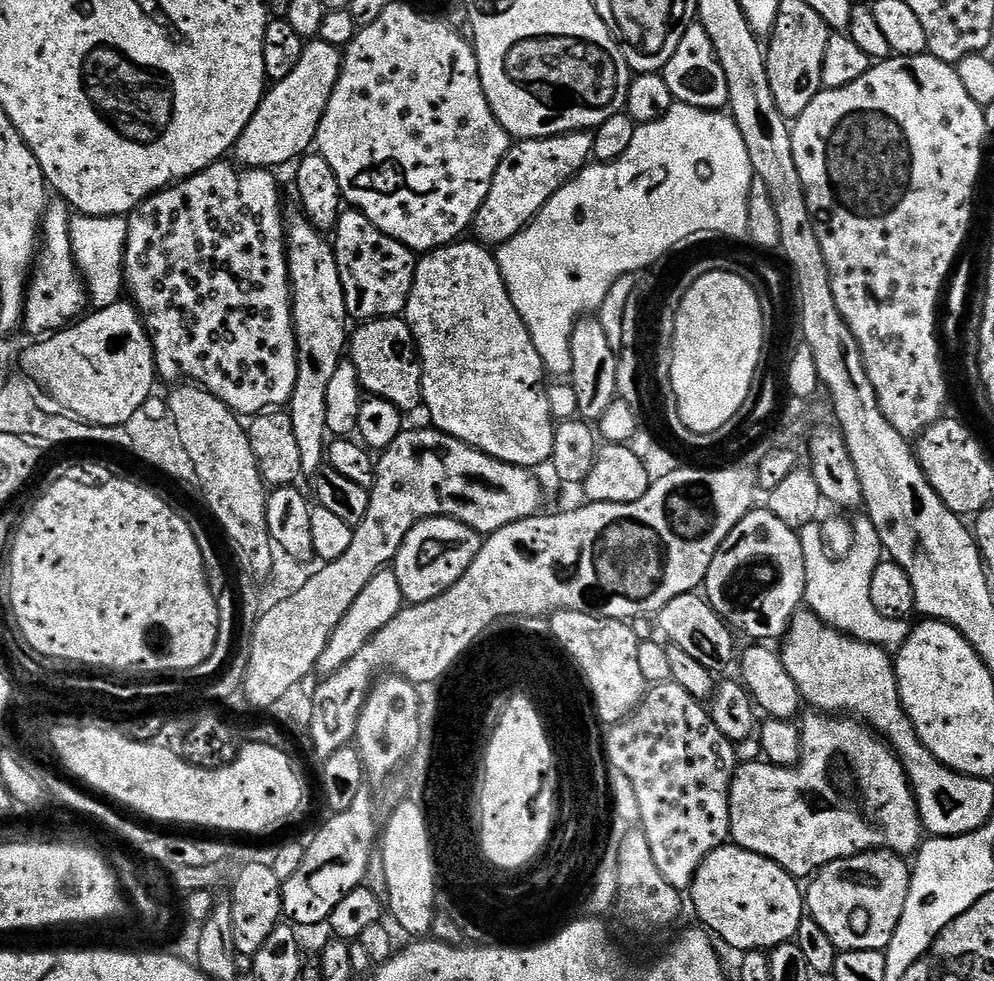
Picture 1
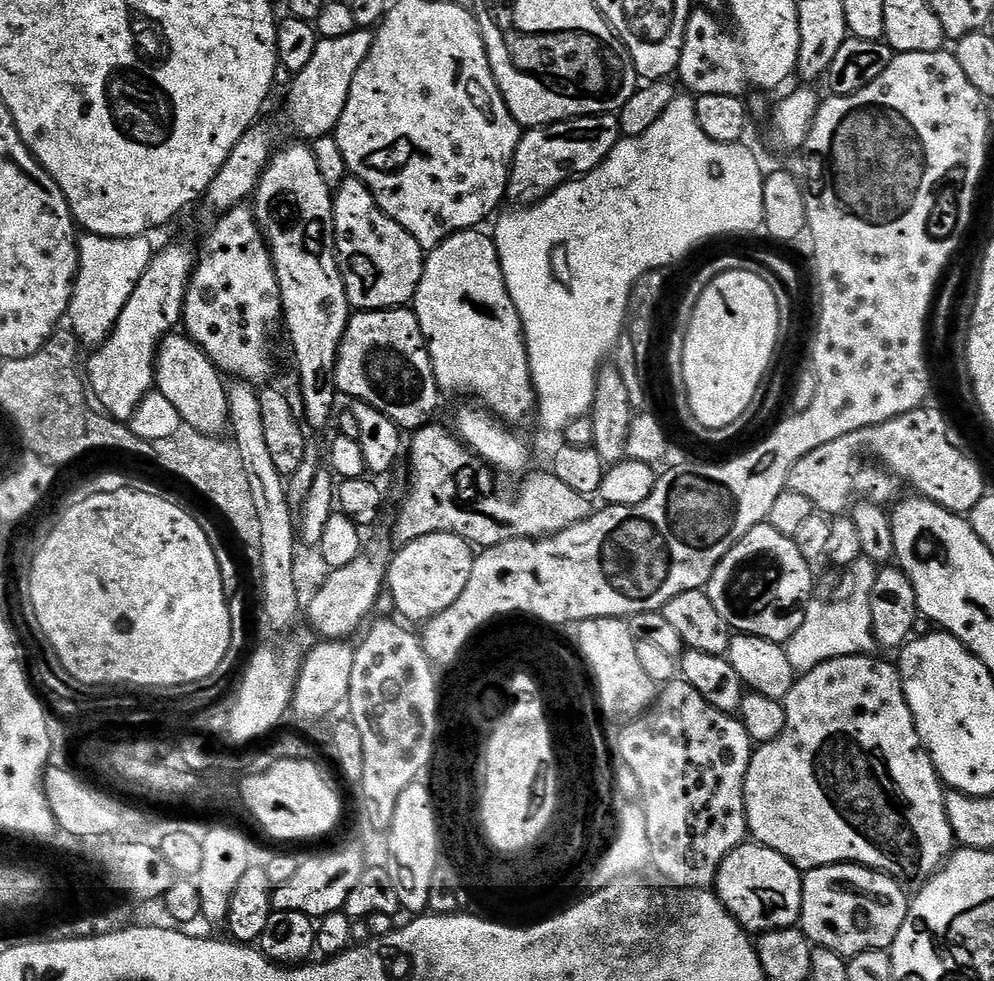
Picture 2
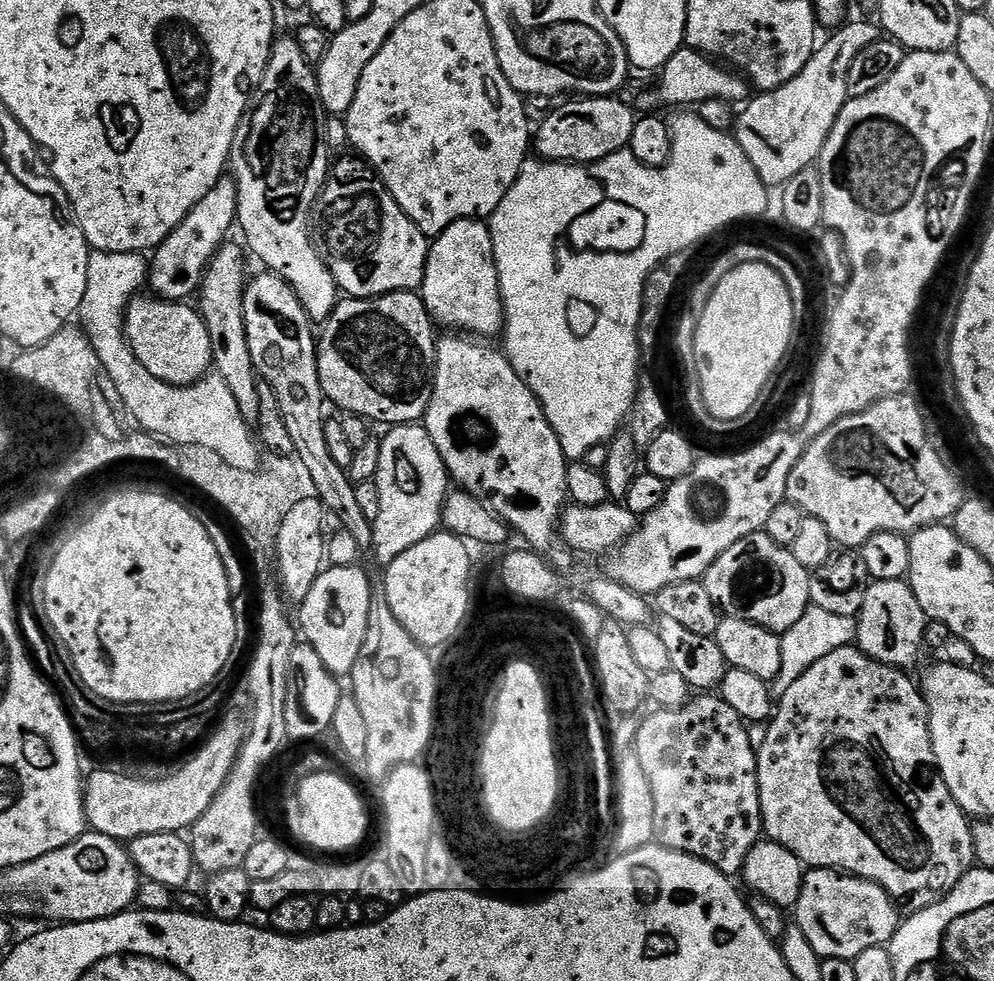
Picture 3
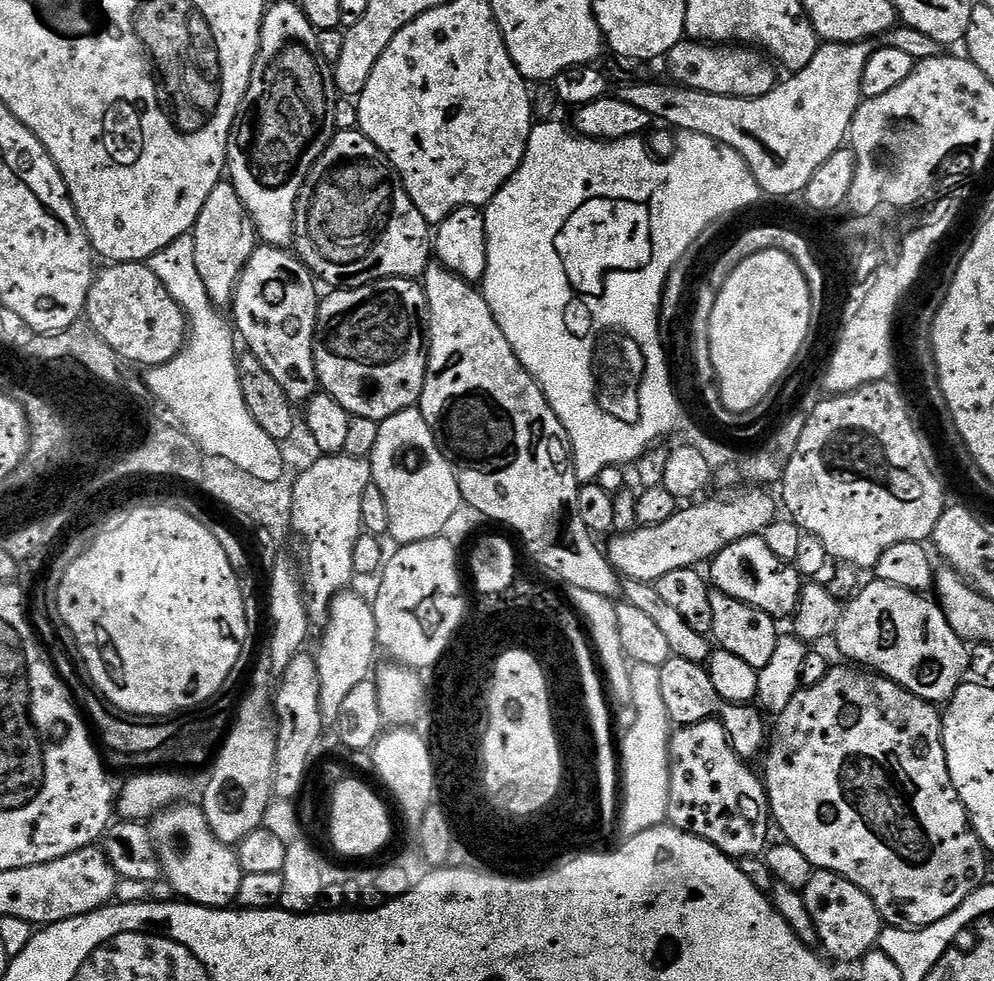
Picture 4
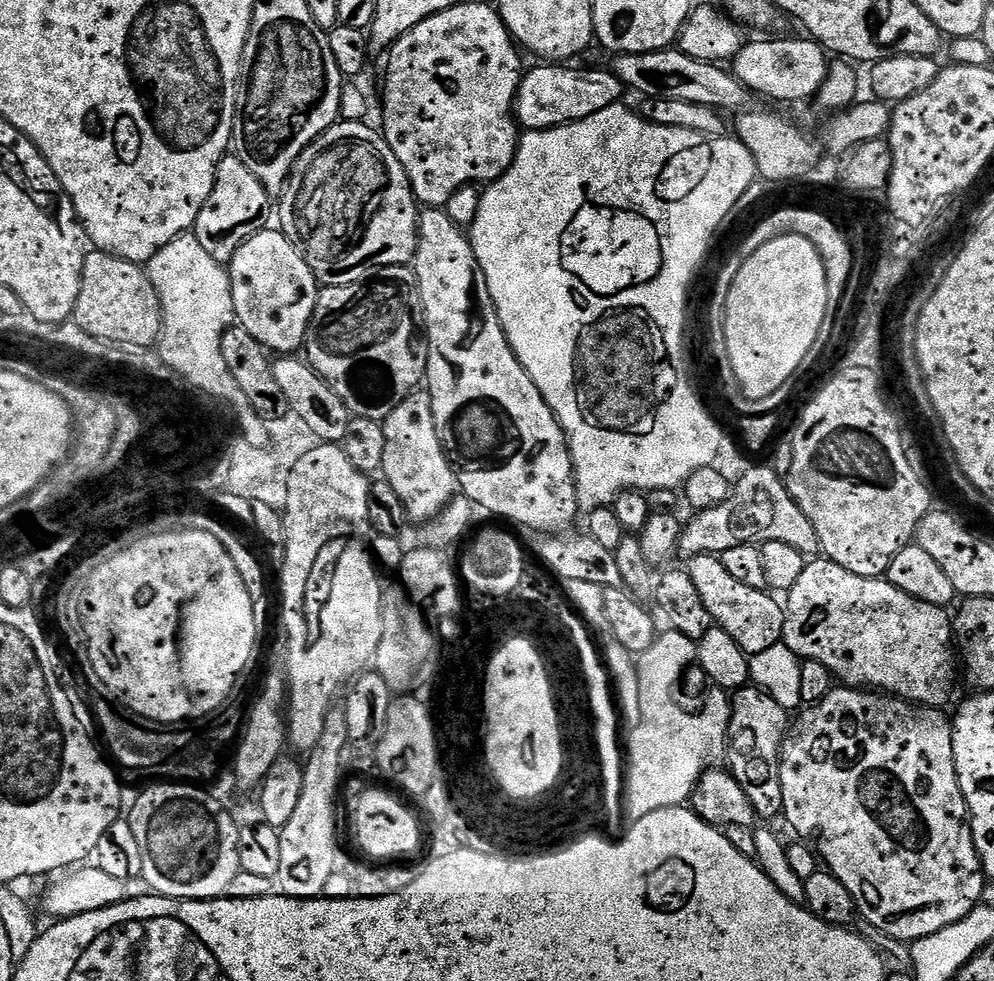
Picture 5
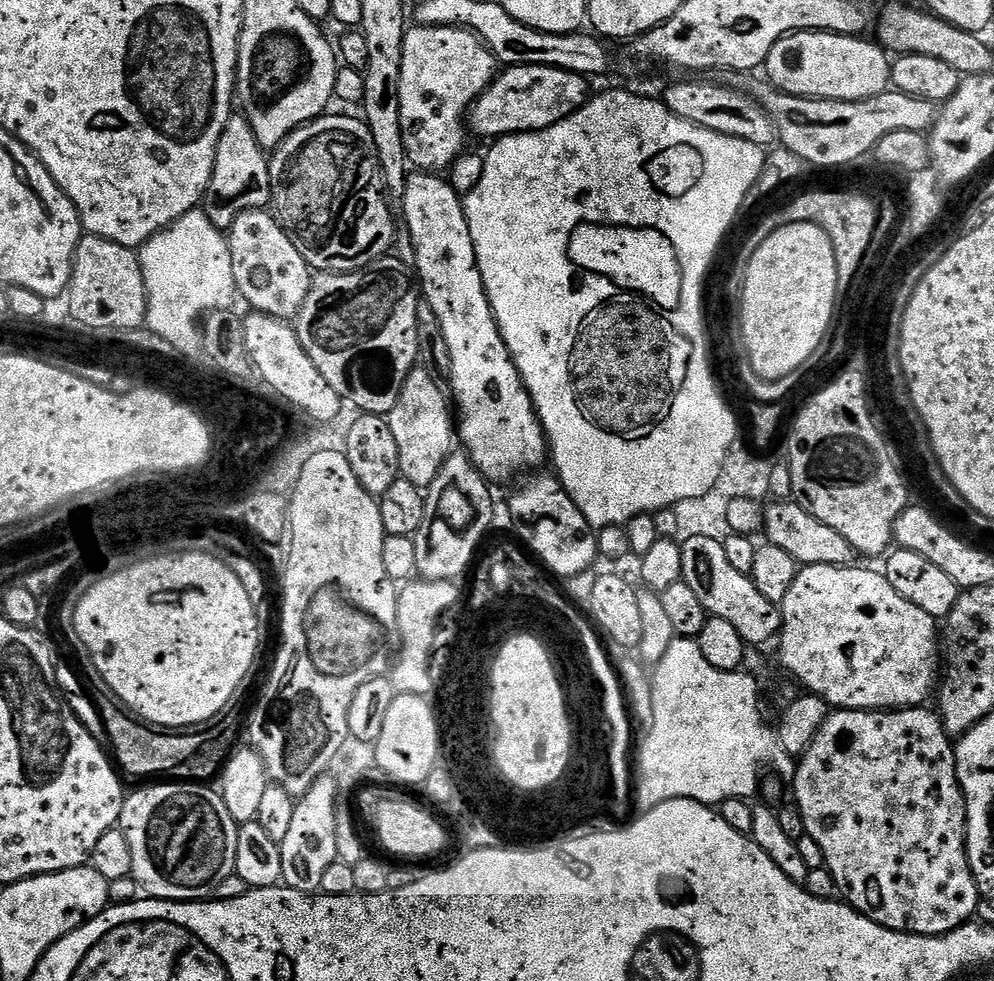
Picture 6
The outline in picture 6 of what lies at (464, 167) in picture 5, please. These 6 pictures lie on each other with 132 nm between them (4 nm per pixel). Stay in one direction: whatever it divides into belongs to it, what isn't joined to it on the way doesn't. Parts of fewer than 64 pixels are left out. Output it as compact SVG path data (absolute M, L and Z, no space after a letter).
M412 26L405 31L402 46L402 86L398 90L398 98L402 106L402 138L406 142L408 163L413 169L433 174L451 169L466 148L466 117L476 99L492 85L497 75L498 61L492 51L465 28Z

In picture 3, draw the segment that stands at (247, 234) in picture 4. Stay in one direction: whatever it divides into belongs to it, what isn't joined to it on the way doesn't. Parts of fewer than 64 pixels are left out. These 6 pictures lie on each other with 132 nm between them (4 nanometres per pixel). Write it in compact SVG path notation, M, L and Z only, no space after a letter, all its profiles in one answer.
M225 242L216 251L216 257L210 262L198 293L198 311L204 317L206 330L210 330L210 346L215 373L225 379L230 386L238 407L248 422L260 418L261 379L256 375L254 358L250 358L250 342L246 342L246 318L244 317L244 256L246 252L239 243Z

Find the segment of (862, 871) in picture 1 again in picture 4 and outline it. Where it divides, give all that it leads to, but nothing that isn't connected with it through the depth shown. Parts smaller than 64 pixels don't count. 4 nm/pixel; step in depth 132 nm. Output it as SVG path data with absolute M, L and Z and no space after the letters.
M816 870L806 882L803 894L806 910L810 910L810 918L814 918L814 926L818 930L819 947L833 961L858 962L879 945L882 931L880 915L872 899L858 886L854 886L854 882L833 872Z

